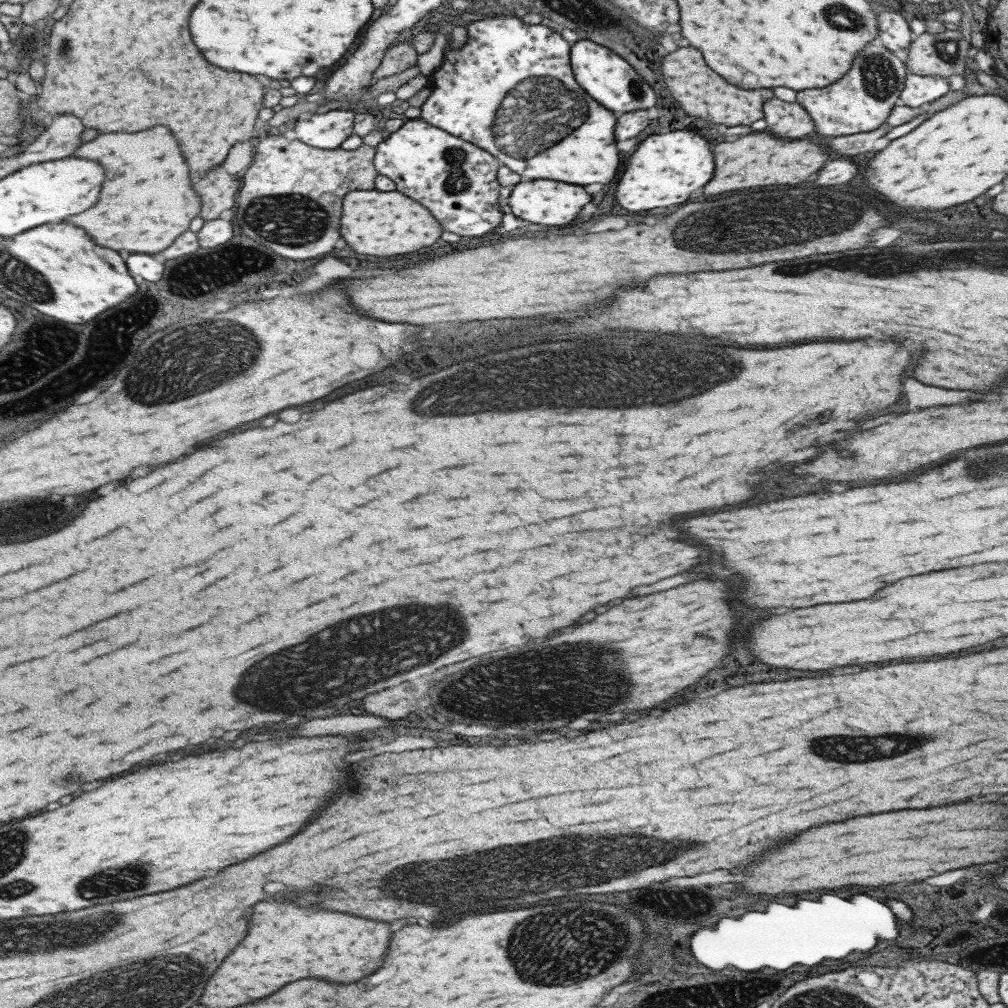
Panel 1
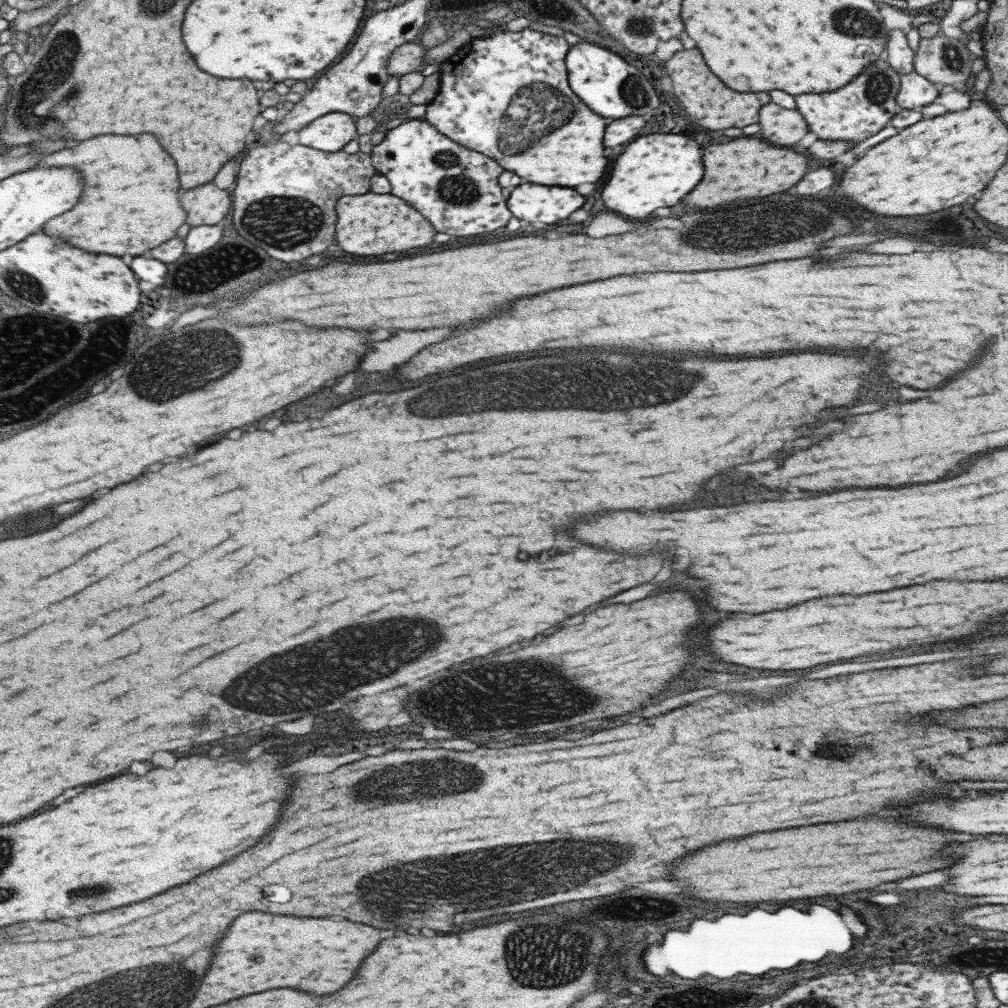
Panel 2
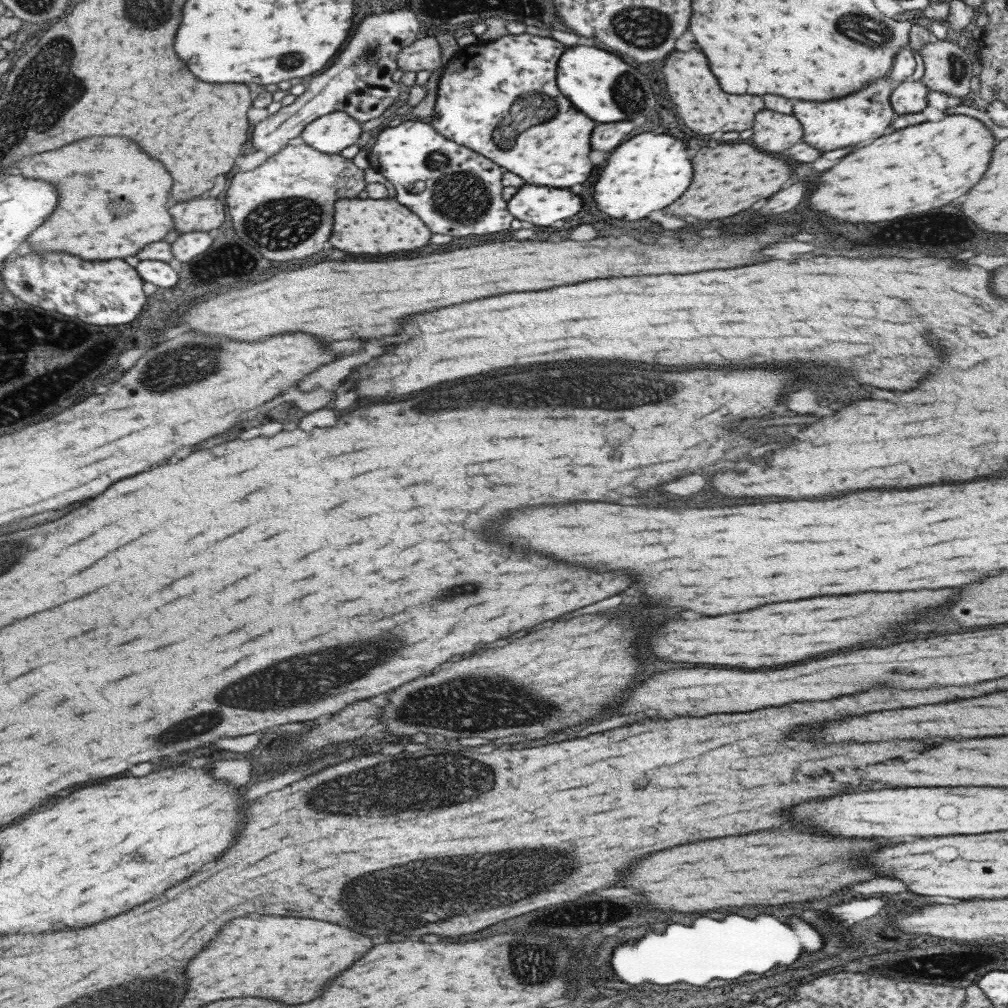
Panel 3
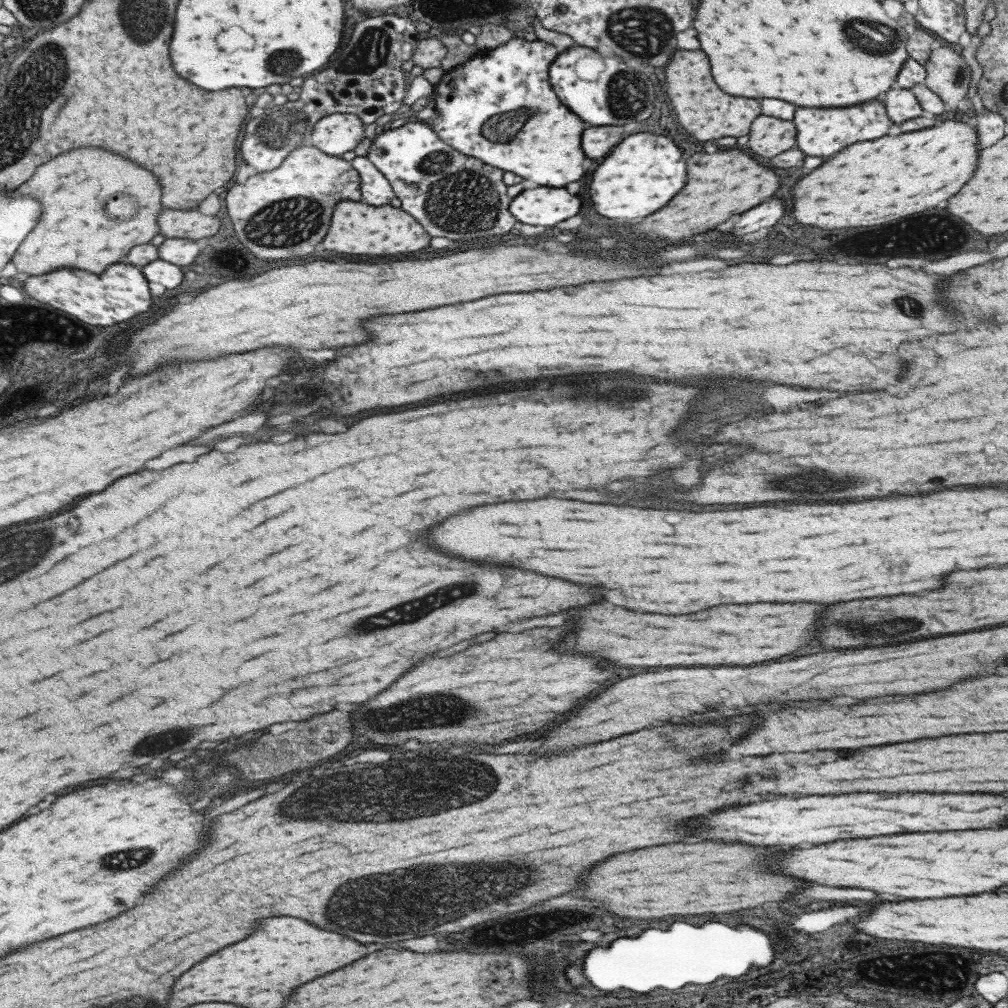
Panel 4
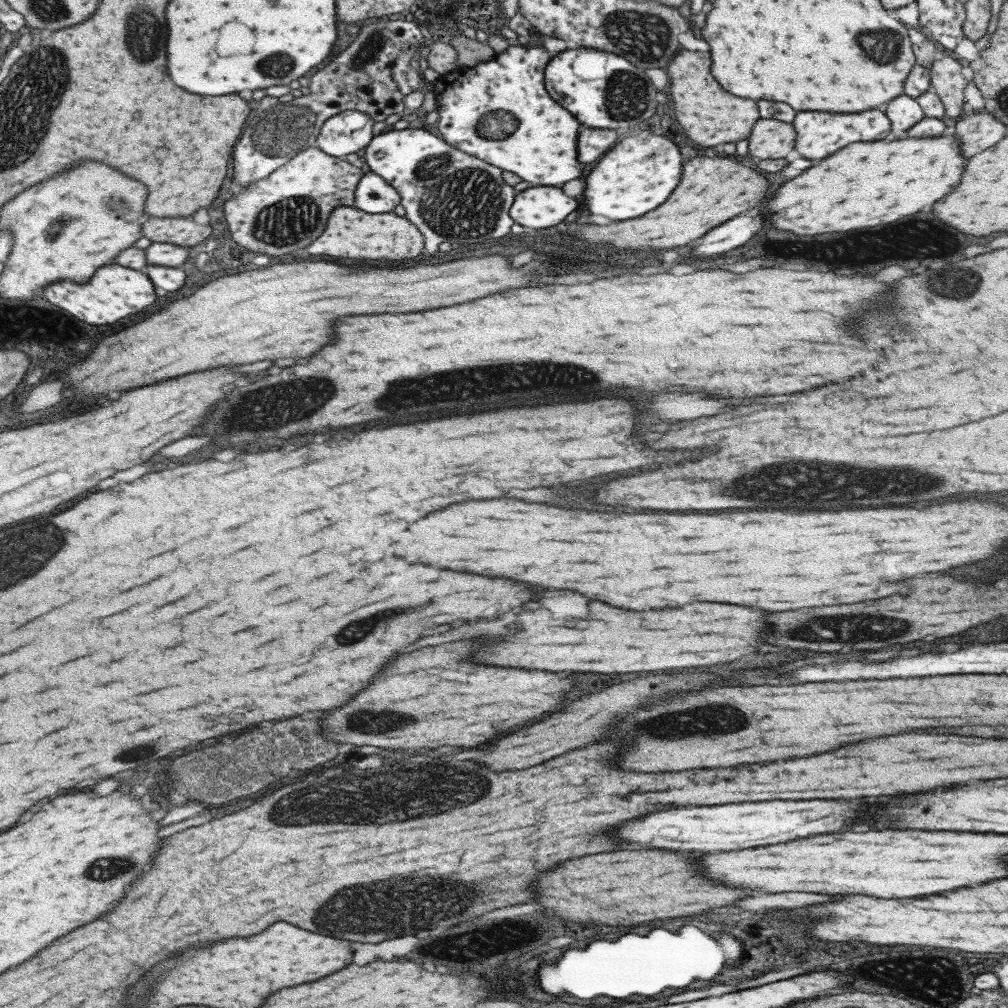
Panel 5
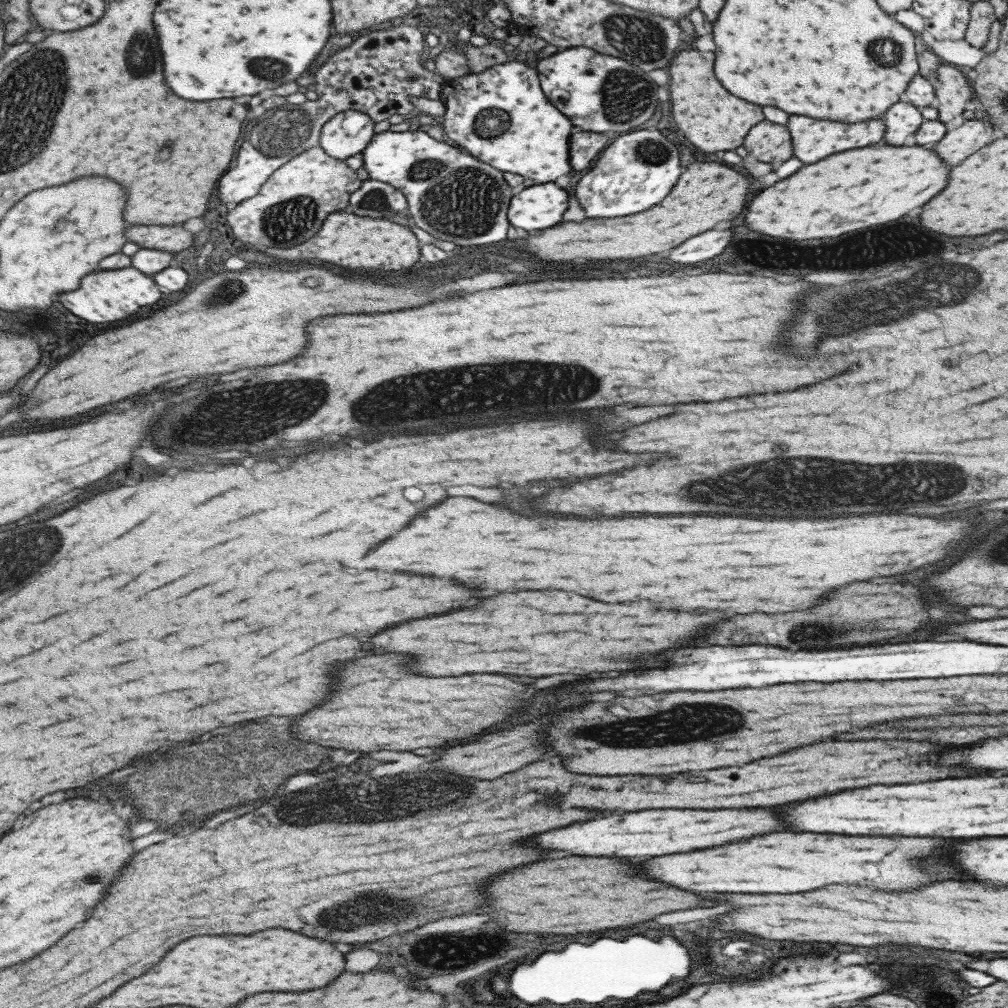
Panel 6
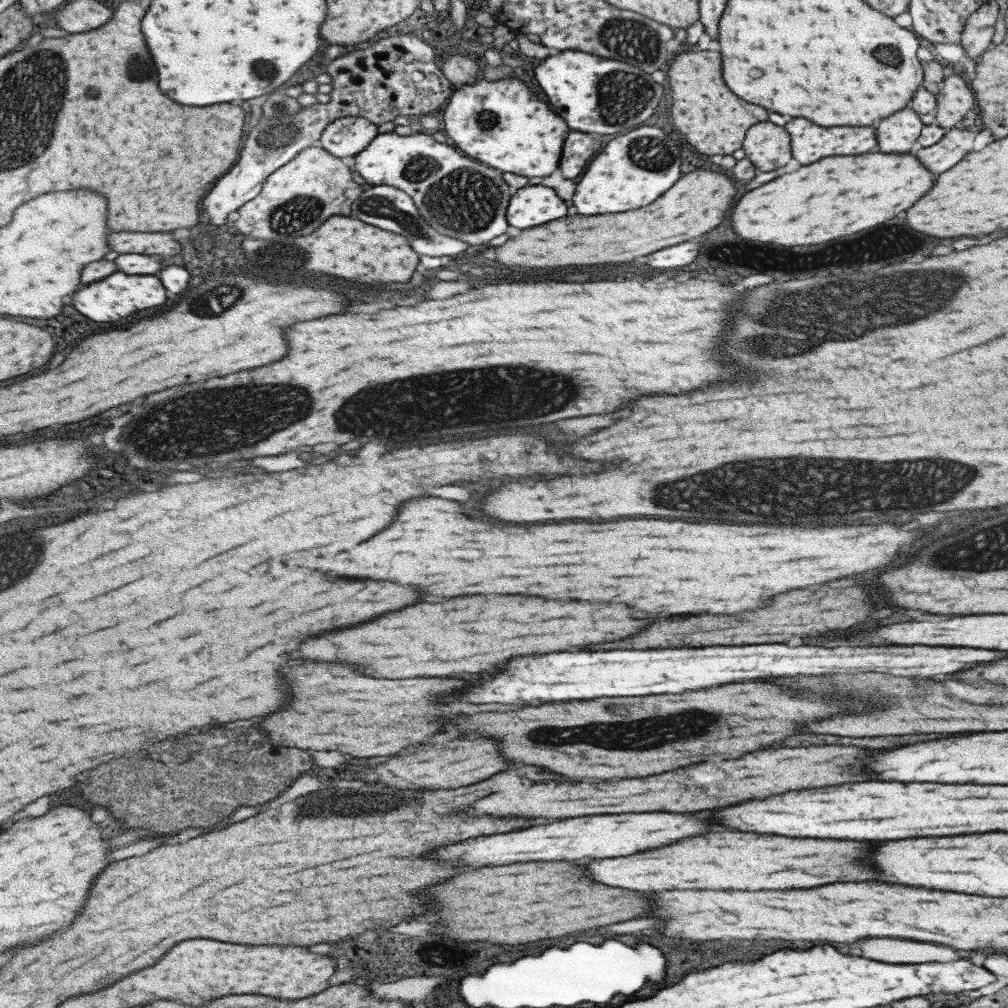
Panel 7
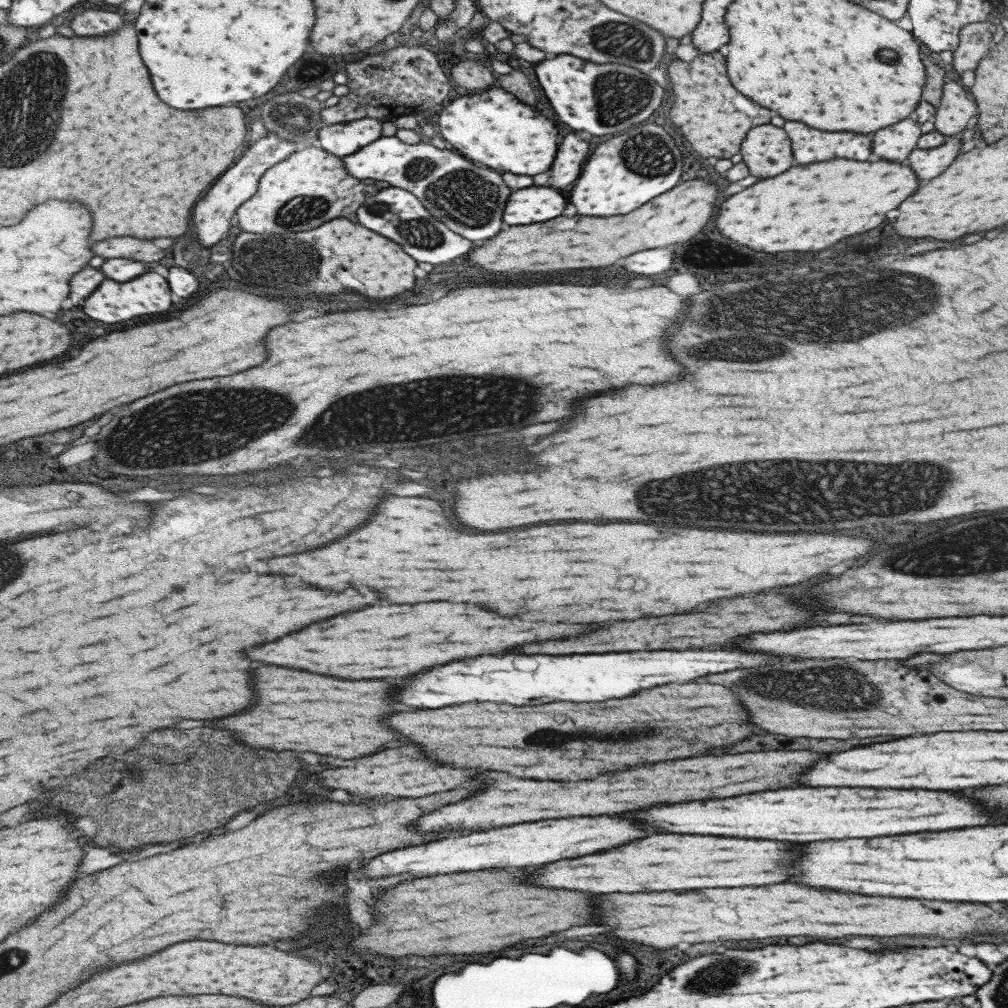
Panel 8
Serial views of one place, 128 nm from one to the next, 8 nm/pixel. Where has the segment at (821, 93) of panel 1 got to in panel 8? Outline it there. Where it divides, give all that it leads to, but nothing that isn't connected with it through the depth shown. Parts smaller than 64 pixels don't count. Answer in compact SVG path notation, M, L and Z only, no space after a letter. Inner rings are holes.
M785 122L783 130L791 140L793 158L799 164L849 158L865 162L869 158L869 140L851 132L819 132L797 122Z

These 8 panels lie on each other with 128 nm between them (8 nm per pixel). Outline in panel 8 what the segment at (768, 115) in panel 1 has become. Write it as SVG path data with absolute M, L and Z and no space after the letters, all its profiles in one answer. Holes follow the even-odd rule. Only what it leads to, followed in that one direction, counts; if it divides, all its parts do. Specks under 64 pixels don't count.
M771 124L751 128L741 142L739 154L755 178L771 178L793 166L791 144L785 132Z

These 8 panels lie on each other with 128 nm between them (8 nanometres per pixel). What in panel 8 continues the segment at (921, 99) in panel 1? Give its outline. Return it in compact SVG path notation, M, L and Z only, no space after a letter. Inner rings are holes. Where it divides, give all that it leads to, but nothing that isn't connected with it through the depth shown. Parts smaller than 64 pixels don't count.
M901 120L897 124L891 124L891 128L883 128L873 134L871 154L879 160L899 164L913 150L920 134L920 124L915 124L913 120Z

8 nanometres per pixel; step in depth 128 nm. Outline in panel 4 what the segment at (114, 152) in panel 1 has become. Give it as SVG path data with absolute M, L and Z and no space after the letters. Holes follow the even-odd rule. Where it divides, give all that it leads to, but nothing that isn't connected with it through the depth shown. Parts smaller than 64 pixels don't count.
M75 148L71 152L55 156L55 160L49 160L41 166L35 168L33 176L25 180L13 192L11 196L31 196L33 200L39 202L39 219L37 224L25 235L25 238L15 249L11 257L11 264L15 266L17 274L27 274L27 276L39 276L47 274L59 268L75 268L75 270L85 270L91 274L103 272L109 264L119 262L121 256L127 254L129 248L137 244L145 244L151 236L157 235L155 218L159 212L159 184L151 176L151 172L139 168L137 164L127 162L121 156L109 154L99 148ZM117 194L127 194L129 200L133 202L133 214L125 216L109 216L105 212L105 204L109 198Z

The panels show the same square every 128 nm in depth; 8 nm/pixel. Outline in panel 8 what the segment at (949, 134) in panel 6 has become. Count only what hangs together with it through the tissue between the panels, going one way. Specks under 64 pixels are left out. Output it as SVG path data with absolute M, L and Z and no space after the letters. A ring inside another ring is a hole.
M951 136L950 140L943 142L937 148L927 148L927 150L913 150L907 156L907 166L915 172L919 180L929 180L937 174L941 174L957 156L959 150L958 136Z

